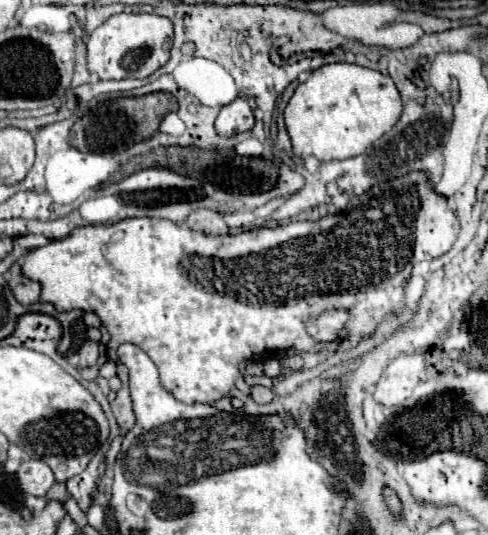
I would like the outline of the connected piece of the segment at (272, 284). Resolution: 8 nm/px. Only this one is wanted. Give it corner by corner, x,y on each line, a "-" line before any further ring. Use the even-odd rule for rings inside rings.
409,172
407,176
401,178
393,178
381,184
375,184
373,188
369,188
365,194
355,196
349,206
345,208
345,212
327,216
327,218
319,218
315,222
291,222
287,226
277,226
277,228
257,228
257,230
249,230
249,232
241,232
237,236
209,236
205,232
197,232
183,226
177,226
169,220
163,218
125,218
119,220
111,226
83,226
83,228
75,228
67,238
63,240
53,240
51,244
43,246
43,248
35,248
27,254
21,270
27,278
35,280
41,284
41,302
51,302
59,312
67,312
71,308
79,308
79,310
93,310
103,326
109,330
111,340
107,344
107,354
109,358
117,364
117,374
123,382
121,390
117,392
117,400
111,402
111,410
119,422
121,428
129,430
135,424
135,416
131,410
131,398
129,398
129,370
121,364
121,360
117,360
117,348
123,342
135,344
139,346
157,366
159,376
161,376
161,384
165,386
167,392
171,392
179,402
185,404
195,404
195,402
215,402
223,396
227,396
233,388
235,378
241,374
239,372
239,362
243,358
267,358
273,350
285,348
285,350
297,350
297,352
309,352
309,350
323,350
327,344
323,342
315,342
303,326
305,318
315,318
317,314
321,314
327,308
343,308
349,310
351,320
345,326
345,340
349,340
351,346
355,346
359,342
359,338
369,336
377,324
383,320
383,316
391,310
401,310
403,308
403,286
407,282
407,278
411,276
411,264
419,262
419,260
433,260
443,256
445,252
449,252
449,248
455,244
459,236
459,218
457,214
449,208
447,204
447,196
437,194
433,190
433,184
429,182
427,172

